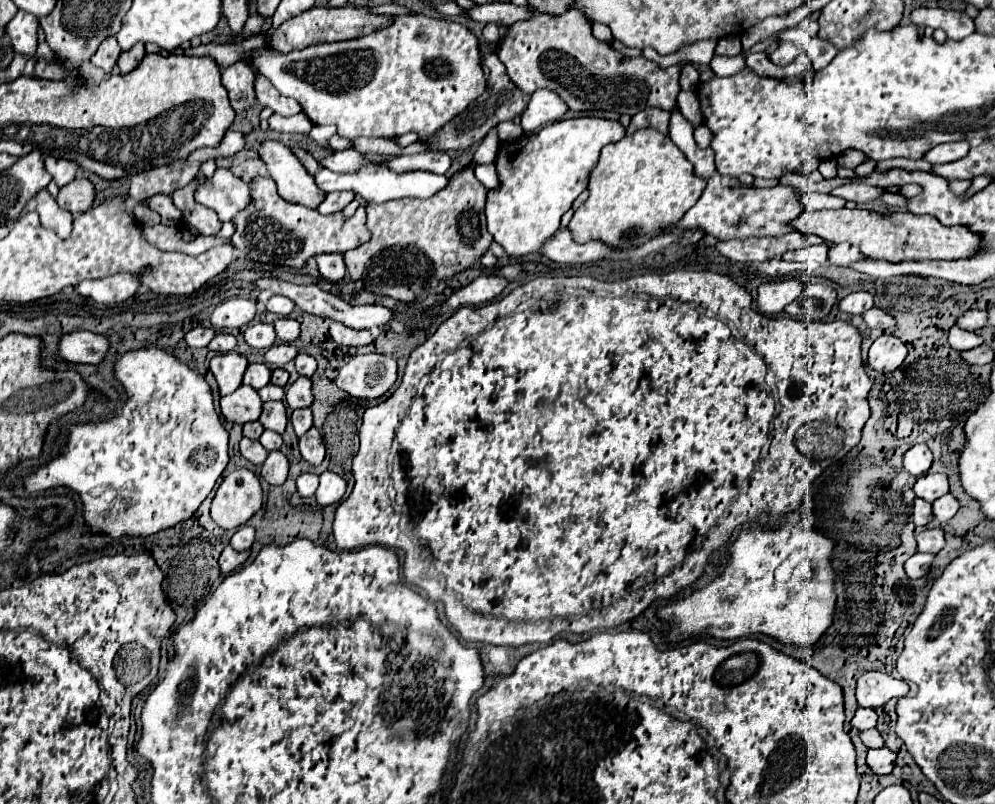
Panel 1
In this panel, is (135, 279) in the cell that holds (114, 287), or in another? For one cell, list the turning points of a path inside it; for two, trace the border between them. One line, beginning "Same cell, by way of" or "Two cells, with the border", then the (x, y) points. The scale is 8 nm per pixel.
Same cell, by way of (124, 284)

